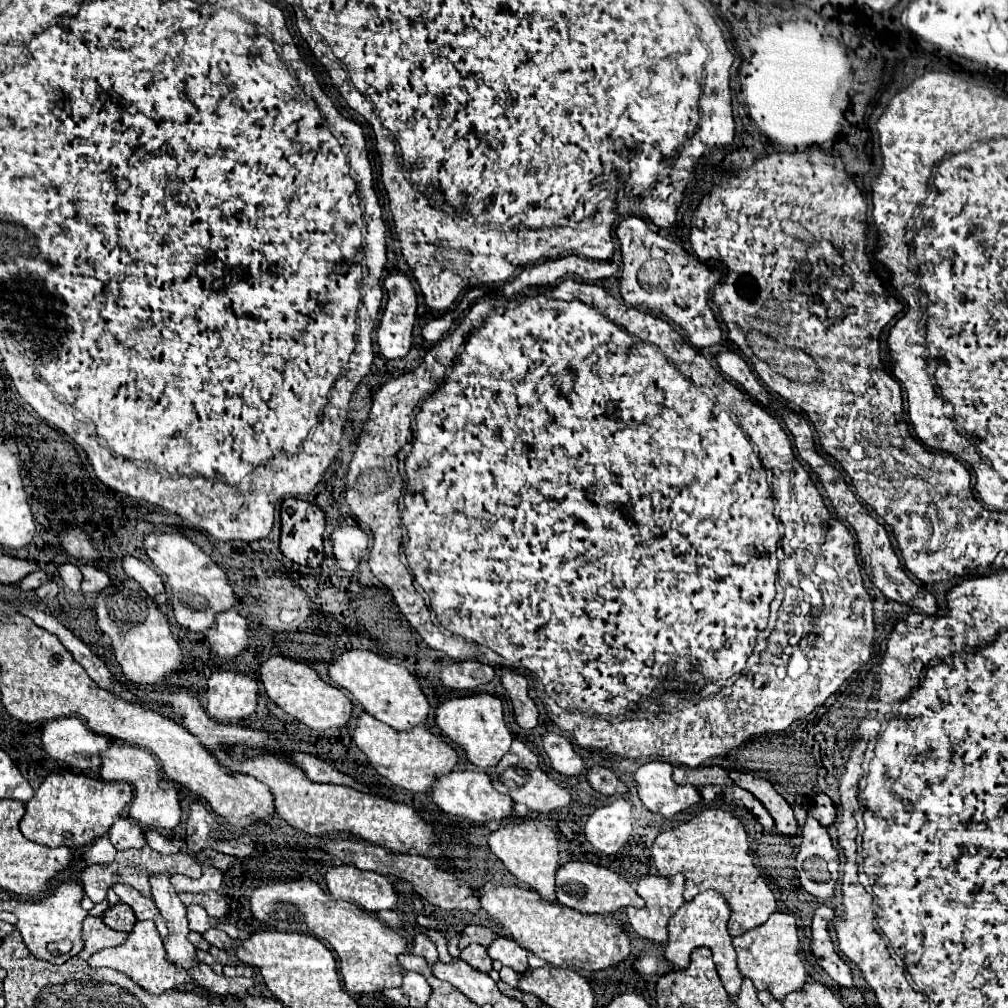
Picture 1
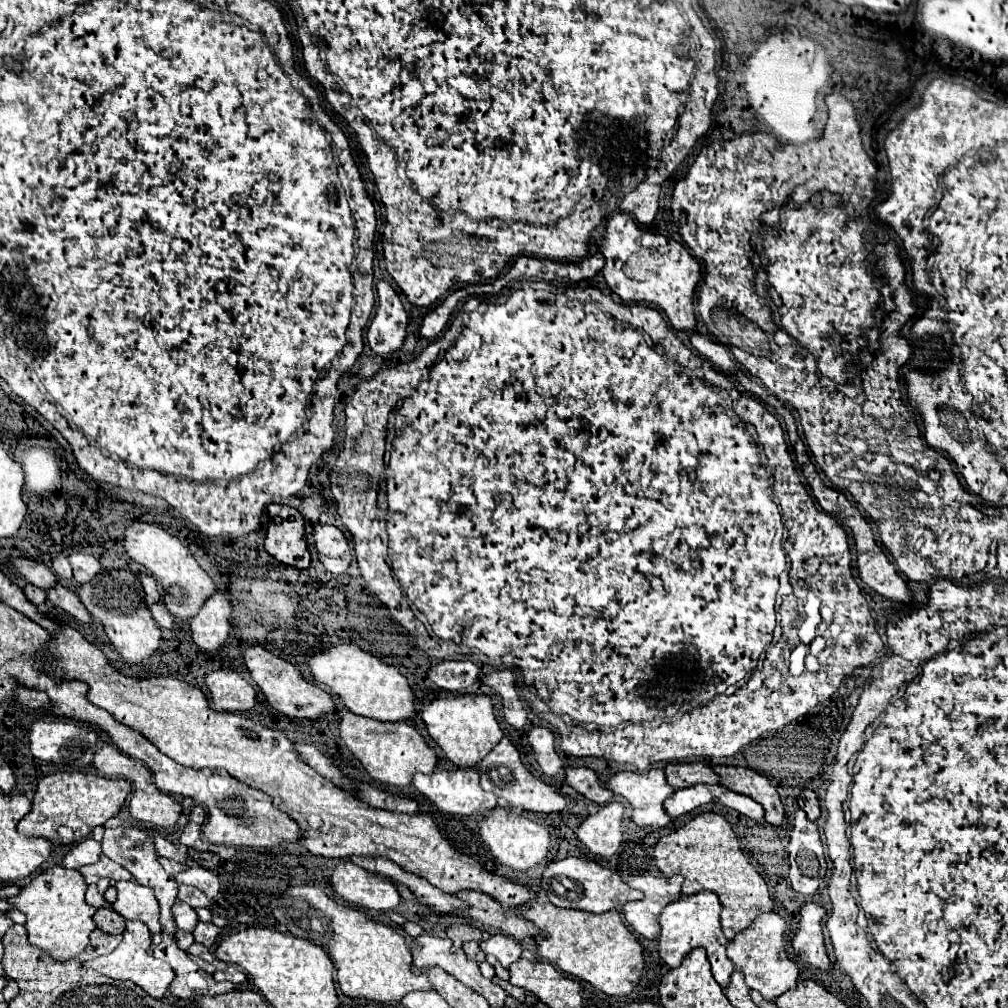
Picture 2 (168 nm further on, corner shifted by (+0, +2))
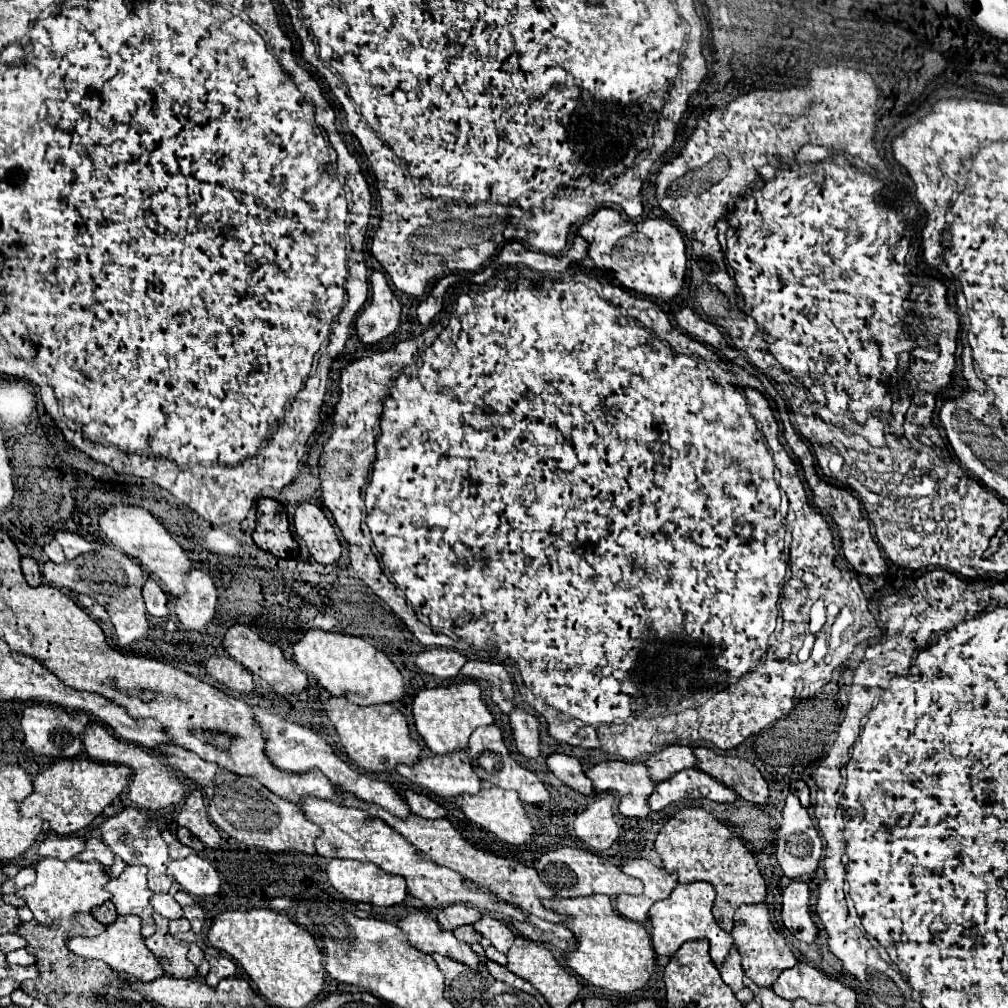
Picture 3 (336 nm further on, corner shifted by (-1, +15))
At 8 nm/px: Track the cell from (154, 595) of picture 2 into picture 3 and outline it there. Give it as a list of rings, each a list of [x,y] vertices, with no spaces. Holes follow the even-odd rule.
[[[148,580],[144,584],[144,602],[146,602],[146,608],[148,608],[148,614],[150,616],[156,616],[156,618],[166,618],[168,616],[168,596],[164,594],[164,590],[158,586],[158,582],[154,580]]]

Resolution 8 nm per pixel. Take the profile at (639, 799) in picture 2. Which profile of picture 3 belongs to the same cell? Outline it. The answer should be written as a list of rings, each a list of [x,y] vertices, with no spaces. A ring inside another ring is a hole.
[[[600,762],[586,770],[586,776],[594,784],[594,792],[618,794],[618,812],[626,812],[626,818],[642,818],[650,812],[648,796],[656,782],[650,780],[648,770],[640,762]]]

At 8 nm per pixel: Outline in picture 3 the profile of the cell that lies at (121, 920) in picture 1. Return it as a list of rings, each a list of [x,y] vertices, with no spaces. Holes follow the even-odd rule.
[[[106,902],[106,904],[102,904],[102,906],[98,906],[98,908],[94,908],[94,912],[90,912],[98,922],[102,922],[102,924],[112,924],[114,920],[116,920],[116,910],[114,910],[114,904],[112,902]]]

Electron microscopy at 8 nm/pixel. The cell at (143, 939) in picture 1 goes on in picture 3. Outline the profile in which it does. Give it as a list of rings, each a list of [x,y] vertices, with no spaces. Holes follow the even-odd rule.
[[[118,916],[114,920],[114,924],[106,926],[106,930],[100,936],[94,936],[94,938],[74,936],[74,938],[66,940],[66,946],[70,946],[70,950],[78,956],[96,958],[96,960],[106,962],[110,968],[114,968],[120,974],[126,974],[128,978],[148,982],[148,980],[156,980],[164,974],[164,968],[160,966],[160,962],[154,958],[154,954],[144,944],[144,938],[140,934],[138,916]]]

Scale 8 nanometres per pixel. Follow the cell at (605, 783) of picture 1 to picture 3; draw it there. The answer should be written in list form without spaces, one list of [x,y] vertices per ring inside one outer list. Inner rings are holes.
[[[550,754],[546,758],[546,766],[562,784],[574,788],[580,794],[594,794],[590,780],[586,780],[580,760],[566,754]]]

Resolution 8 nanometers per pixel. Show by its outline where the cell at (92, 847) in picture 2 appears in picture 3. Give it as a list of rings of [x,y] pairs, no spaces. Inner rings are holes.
[[[50,834],[46,840],[38,844],[40,858],[56,858],[56,860],[70,860],[84,850],[84,840],[74,836],[56,836]]]

